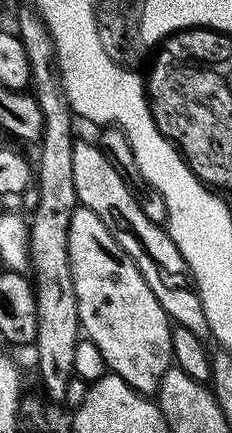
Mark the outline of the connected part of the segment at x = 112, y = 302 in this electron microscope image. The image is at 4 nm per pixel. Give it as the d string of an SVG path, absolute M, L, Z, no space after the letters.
M77 207L70 219L70 271L78 303L78 319L83 336L102 351L105 366L118 374L132 389L152 395L159 390L162 375L173 368L173 322L146 287L142 271L118 247L114 235L94 215L94 211Z

